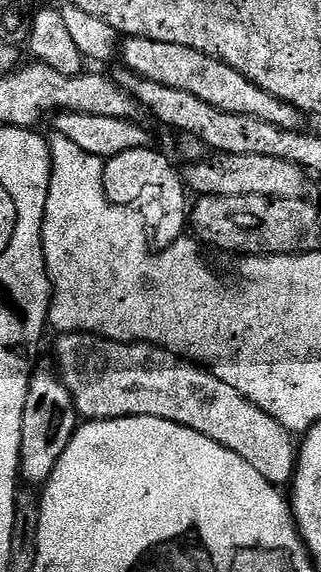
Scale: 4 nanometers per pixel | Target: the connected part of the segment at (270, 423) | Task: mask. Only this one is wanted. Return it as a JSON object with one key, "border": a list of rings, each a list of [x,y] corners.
{"border":[[[64,332],[57,339],[58,345],[54,348],[55,362],[53,361],[53,363],[56,365],[58,375],[62,378],[63,386],[72,394],[76,410],[83,421],[119,420],[120,418],[128,418],[129,416],[164,418],[168,422],[176,422],[180,426],[188,426],[188,430],[196,430],[196,434],[204,434],[204,438],[212,438],[212,442],[220,442],[220,446],[224,446],[228,450],[240,454],[240,458],[244,458],[244,462],[248,462],[261,476],[268,478],[268,482],[272,482],[276,486],[283,486],[282,484],[289,485],[293,481],[294,468],[298,465],[298,448],[296,447],[295,437],[288,430],[284,430],[284,426],[280,426],[280,422],[276,422],[276,418],[272,418],[264,410],[260,410],[260,406],[248,402],[248,398],[244,398],[240,394],[240,390],[232,390],[232,386],[228,386],[228,382],[220,382],[220,378],[216,378],[211,374],[209,368],[204,368],[191,361],[181,359],[176,353],[167,352],[165,348],[158,348],[155,344],[144,344],[141,342],[122,344],[118,340],[94,336],[91,332]]]}

